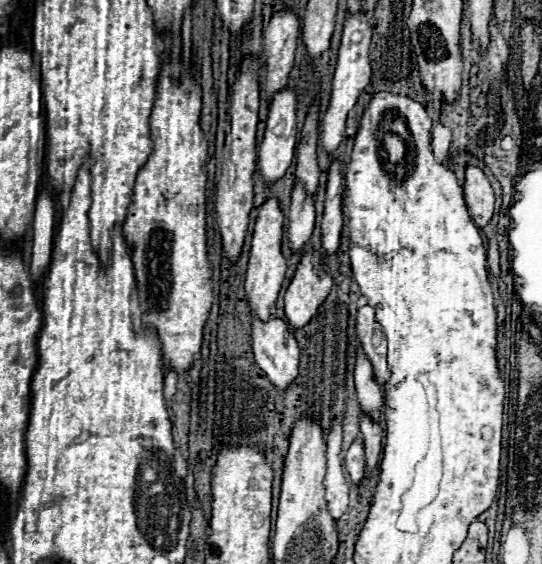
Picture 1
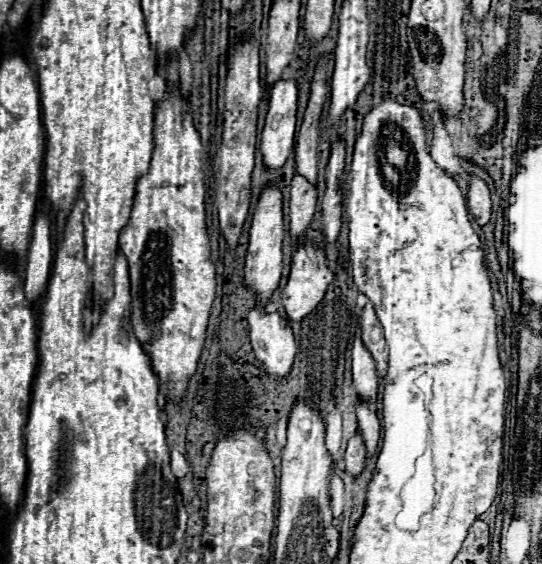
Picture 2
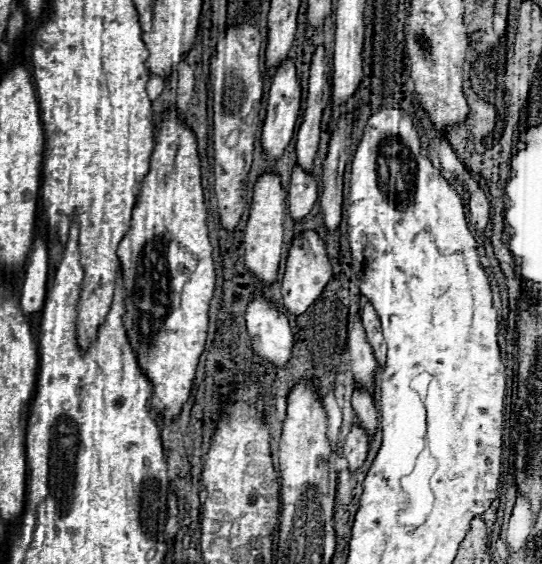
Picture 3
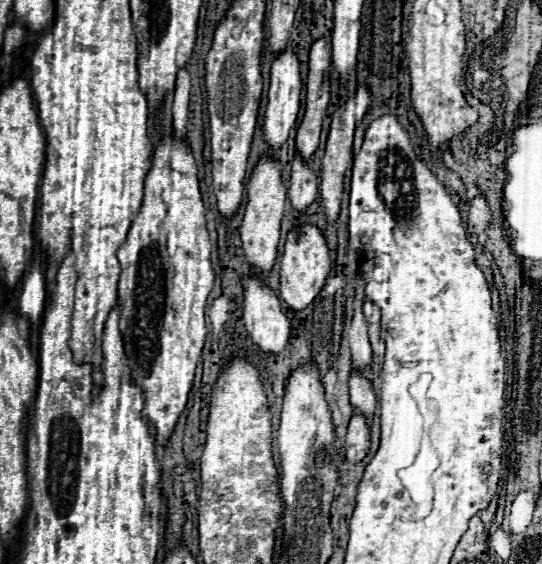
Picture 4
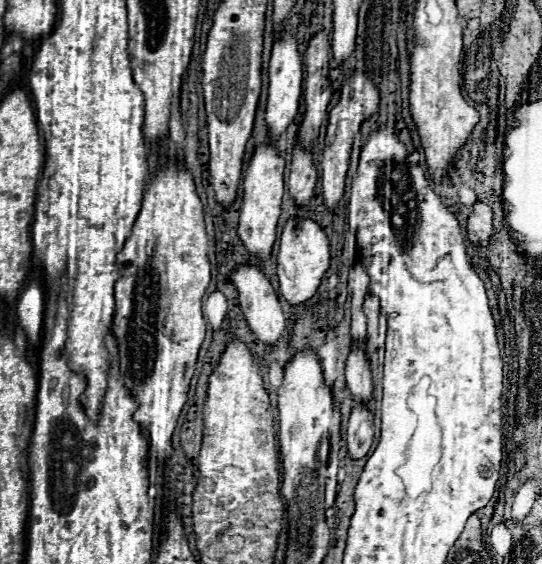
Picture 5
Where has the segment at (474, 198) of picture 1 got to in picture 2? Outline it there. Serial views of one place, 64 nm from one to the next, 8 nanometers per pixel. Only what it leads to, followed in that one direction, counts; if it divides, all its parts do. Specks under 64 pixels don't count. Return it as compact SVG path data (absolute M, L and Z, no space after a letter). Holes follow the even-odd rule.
M470 174L470 186L468 186L468 210L474 216L474 222L478 226L484 226L490 220L492 212L492 198L486 182L474 174Z

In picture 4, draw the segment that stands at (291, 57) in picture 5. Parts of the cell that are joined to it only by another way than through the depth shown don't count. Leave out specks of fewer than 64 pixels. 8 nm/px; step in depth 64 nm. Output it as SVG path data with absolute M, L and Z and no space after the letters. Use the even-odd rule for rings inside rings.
M286 48L280 52L272 64L270 72L270 90L268 90L268 106L266 106L266 116L264 116L264 138L268 146L276 152L286 140L290 130L296 124L296 116L300 110L300 90L302 90L302 80L300 80L300 68L294 52Z

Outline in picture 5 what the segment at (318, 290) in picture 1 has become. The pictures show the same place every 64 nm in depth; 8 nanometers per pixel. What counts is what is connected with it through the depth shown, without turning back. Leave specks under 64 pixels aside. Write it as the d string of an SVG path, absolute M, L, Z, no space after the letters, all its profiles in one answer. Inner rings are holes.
M290 218L282 230L280 250L278 250L278 280L280 280L278 290L286 298L286 302L298 306L310 300L316 294L328 268L330 268L328 238L322 232L322 228L312 220Z

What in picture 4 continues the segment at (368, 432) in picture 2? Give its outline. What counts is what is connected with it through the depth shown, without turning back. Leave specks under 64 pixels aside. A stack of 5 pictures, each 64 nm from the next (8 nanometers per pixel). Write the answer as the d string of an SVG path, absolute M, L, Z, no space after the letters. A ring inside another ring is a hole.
M356 370L350 374L350 402L368 422L372 422L376 410L376 394L372 382Z

